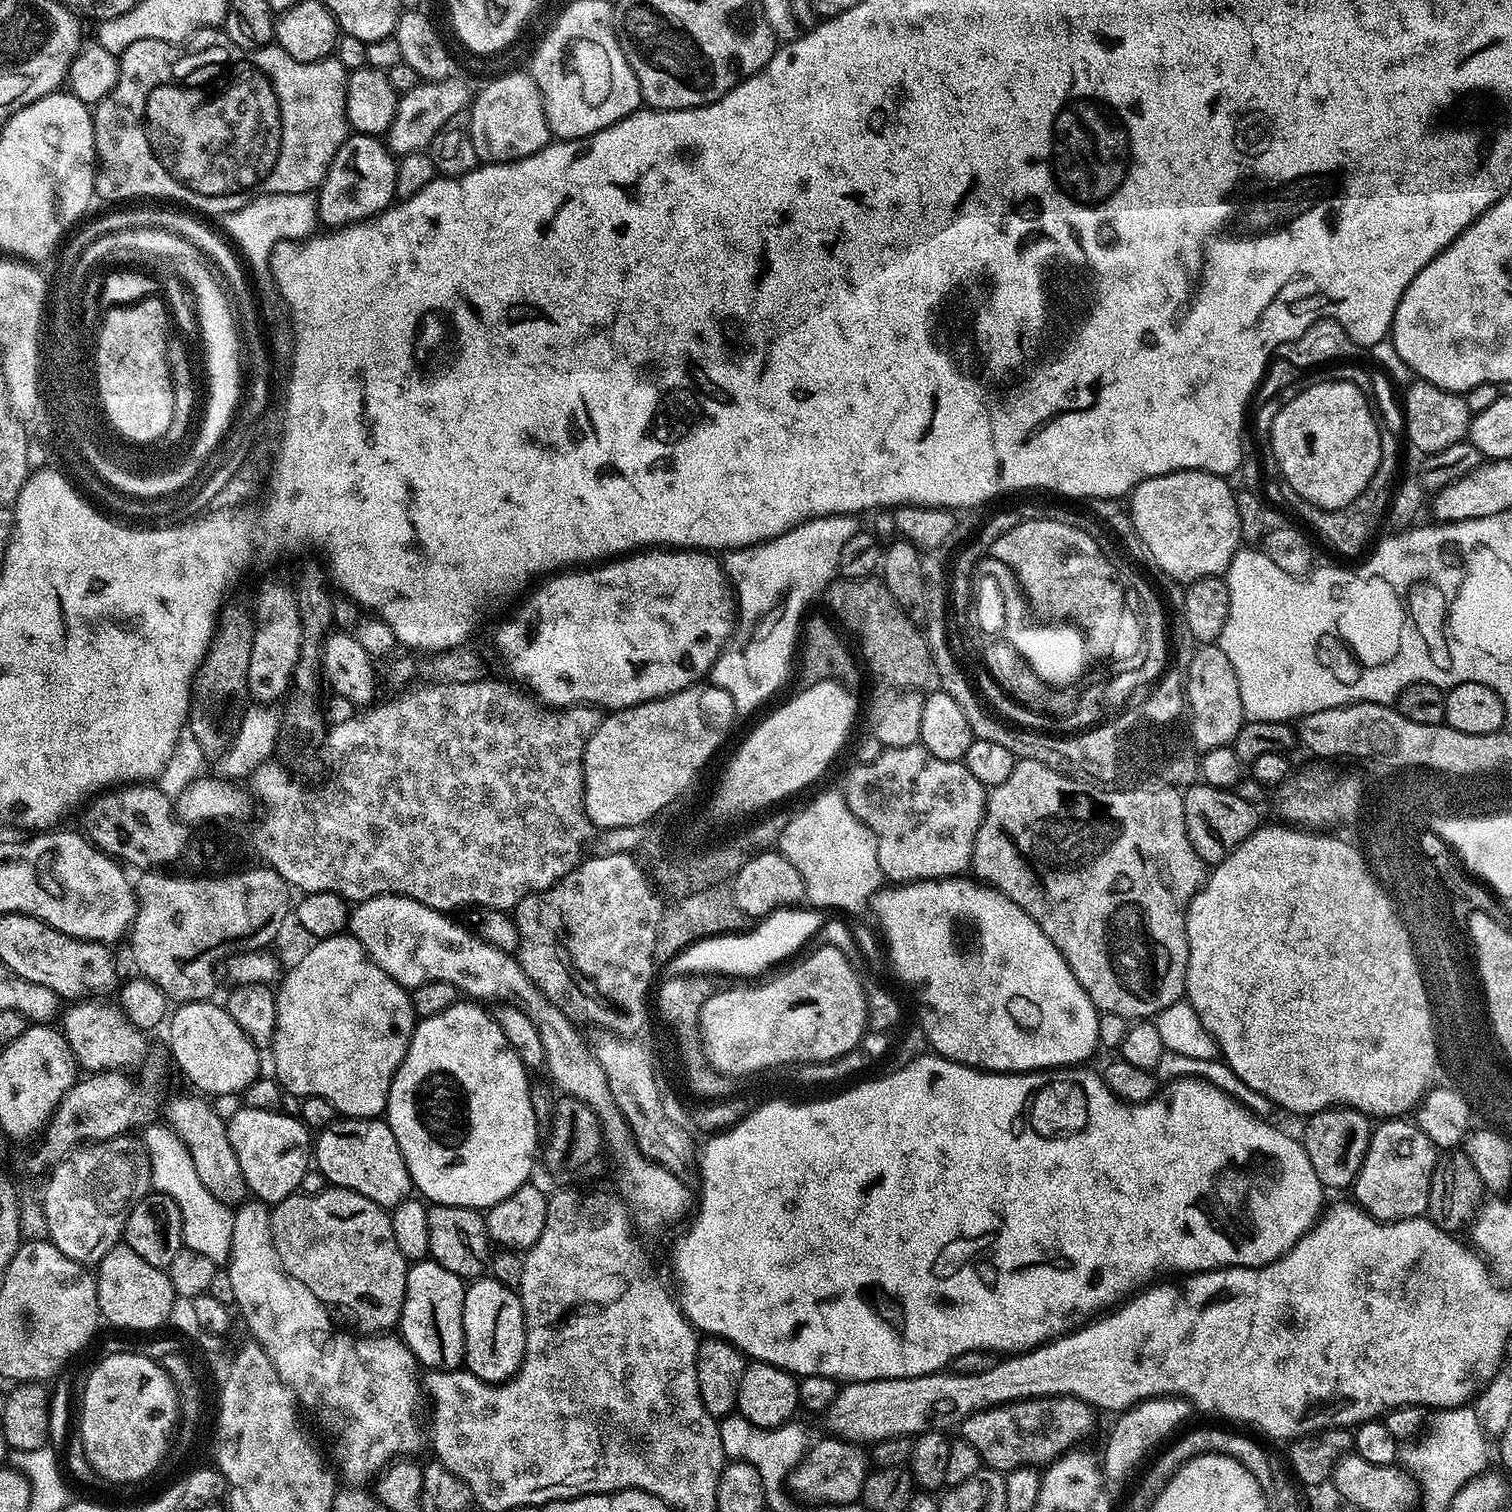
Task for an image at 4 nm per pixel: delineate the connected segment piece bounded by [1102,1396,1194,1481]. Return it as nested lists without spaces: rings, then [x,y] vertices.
[[[1157,1396],[1155,1400],[1144,1400],[1141,1404],[1134,1405],[1133,1408],[1124,1409],[1115,1417],[1116,1425],[1109,1430],[1108,1441],[1104,1444],[1102,1471],[1105,1477],[1109,1481],[1126,1479],[1143,1462],[1144,1455],[1159,1440],[1167,1441],[1177,1431],[1175,1428],[1188,1415],[1193,1415],[1193,1412],[1194,1409],[1187,1400],[1175,1396]]]

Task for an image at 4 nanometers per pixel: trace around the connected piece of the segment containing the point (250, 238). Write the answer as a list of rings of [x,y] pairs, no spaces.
[[[299,192],[298,194],[266,194],[254,198],[249,204],[238,210],[225,212],[222,223],[225,228],[223,231],[236,239],[235,247],[238,249],[243,263],[253,273],[255,273],[254,271],[267,273],[274,246],[283,240],[301,242],[307,240],[317,231],[319,218],[320,206],[317,197],[312,192]]]

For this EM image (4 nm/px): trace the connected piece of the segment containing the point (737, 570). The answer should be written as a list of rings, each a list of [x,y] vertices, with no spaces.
[[[823,516],[817,520],[807,520],[797,528],[790,529],[778,538],[764,544],[752,544],[749,548],[731,549],[723,557],[722,567],[734,589],[738,601],[738,619],[731,640],[724,645],[724,651],[716,659],[710,673],[711,683],[717,684],[734,702],[737,713],[752,712],[763,700],[768,700],[784,684],[788,667],[793,667],[794,653],[798,648],[798,633],[802,628],[804,607],[812,599],[819,597],[824,589],[837,579],[840,567],[838,558],[842,546],[854,538],[858,531],[857,517]]]

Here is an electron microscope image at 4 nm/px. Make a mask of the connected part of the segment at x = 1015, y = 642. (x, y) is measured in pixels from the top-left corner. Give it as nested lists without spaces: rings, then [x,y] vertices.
[[[991,556],[985,557],[977,565],[976,574],[984,574],[984,578],[1000,584],[1001,594],[1006,600],[1006,622],[1002,637],[1014,646],[1021,657],[1032,670],[1047,685],[1056,689],[1067,688],[1084,672],[1088,651],[1085,646],[1083,633],[1075,625],[1062,626],[1030,626],[1031,609],[1028,606],[1020,585],[1016,583],[1016,575],[1004,563],[998,562]]]

